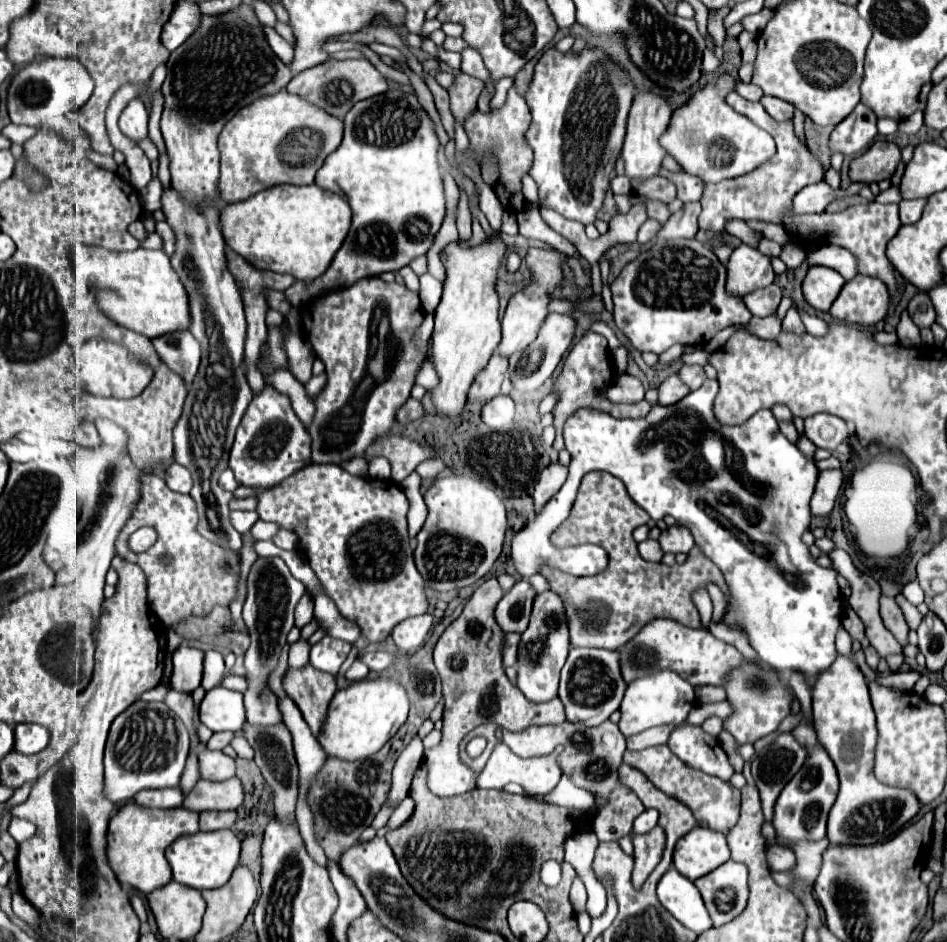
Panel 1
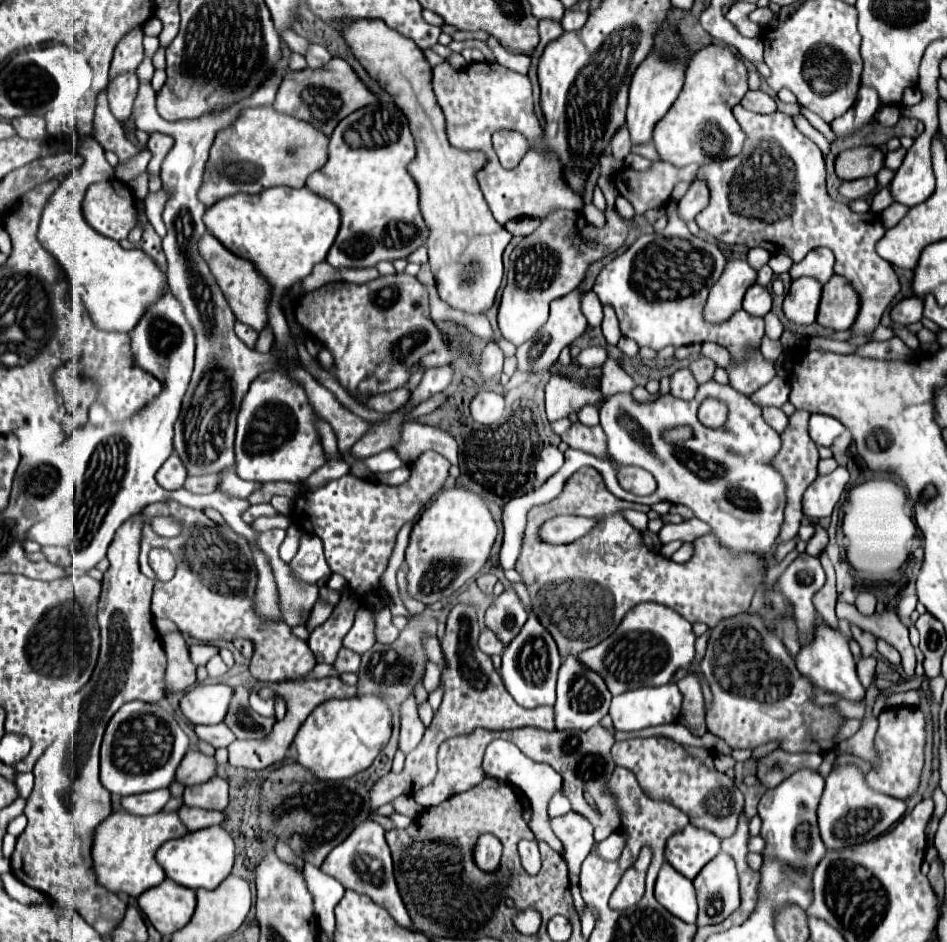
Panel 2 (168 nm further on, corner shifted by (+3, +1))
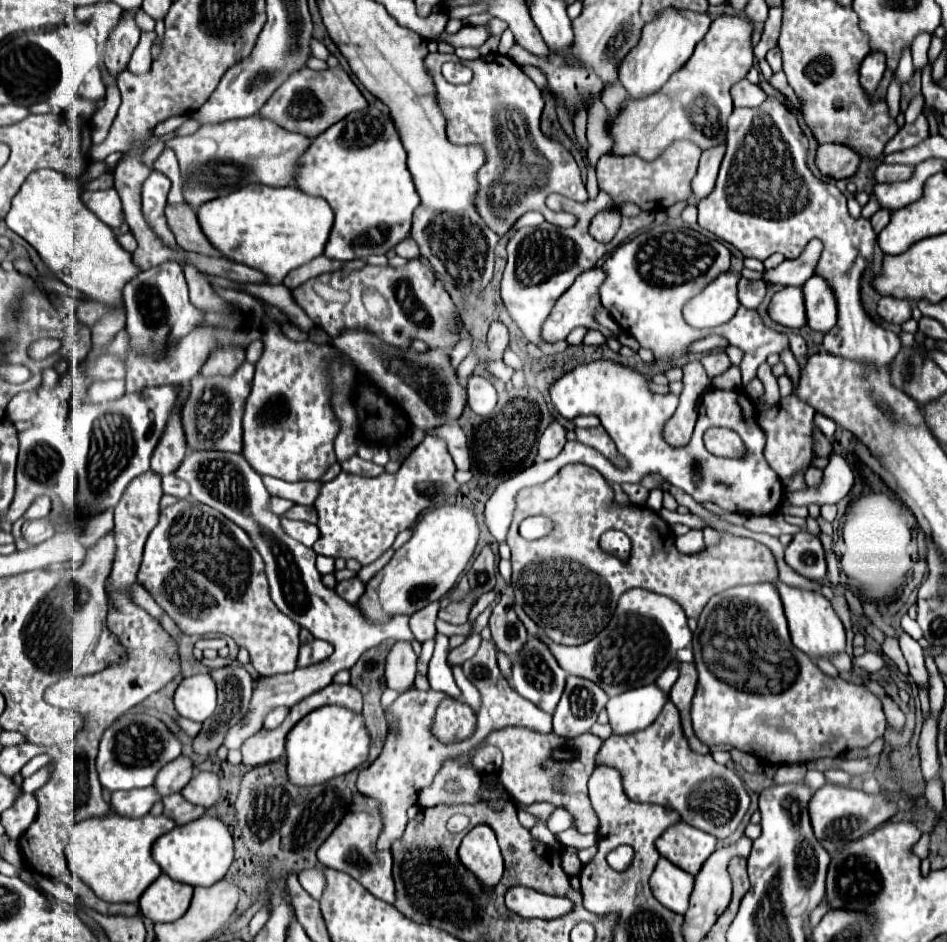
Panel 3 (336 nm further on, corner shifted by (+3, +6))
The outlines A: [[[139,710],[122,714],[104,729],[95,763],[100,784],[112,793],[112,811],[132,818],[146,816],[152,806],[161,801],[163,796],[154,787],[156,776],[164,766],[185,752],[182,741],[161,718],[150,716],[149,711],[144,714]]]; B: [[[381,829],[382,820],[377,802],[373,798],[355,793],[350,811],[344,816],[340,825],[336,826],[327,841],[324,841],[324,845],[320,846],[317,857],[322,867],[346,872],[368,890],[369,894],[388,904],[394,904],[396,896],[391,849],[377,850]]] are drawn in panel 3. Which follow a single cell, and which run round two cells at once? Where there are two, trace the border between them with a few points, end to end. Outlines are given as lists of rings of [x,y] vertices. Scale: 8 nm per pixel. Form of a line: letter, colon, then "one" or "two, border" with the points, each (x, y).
A: two, border (153, 785), (132, 789), (111, 792)
B: one

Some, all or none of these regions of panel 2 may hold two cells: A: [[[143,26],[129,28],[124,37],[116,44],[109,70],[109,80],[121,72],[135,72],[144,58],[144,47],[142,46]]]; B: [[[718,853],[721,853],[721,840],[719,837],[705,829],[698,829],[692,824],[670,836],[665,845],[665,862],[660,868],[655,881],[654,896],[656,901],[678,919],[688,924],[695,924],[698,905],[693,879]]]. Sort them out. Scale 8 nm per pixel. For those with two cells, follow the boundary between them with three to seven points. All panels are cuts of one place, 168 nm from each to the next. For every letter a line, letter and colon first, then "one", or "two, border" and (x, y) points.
A: one
B: two, border (665, 862), (667, 861), (680, 873), (692, 880)

